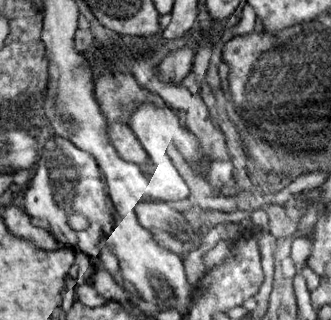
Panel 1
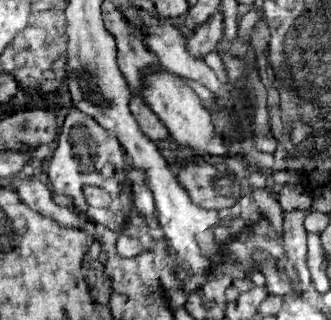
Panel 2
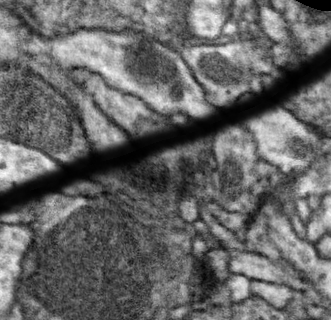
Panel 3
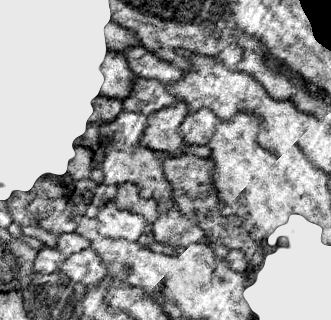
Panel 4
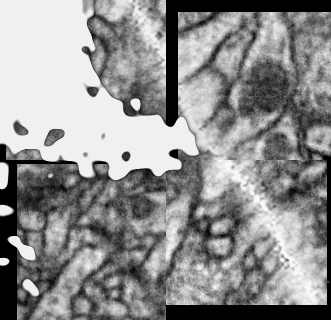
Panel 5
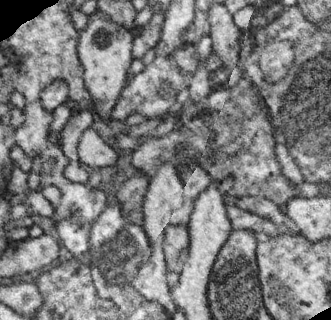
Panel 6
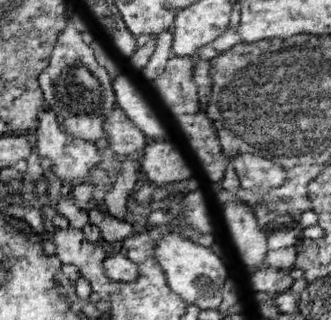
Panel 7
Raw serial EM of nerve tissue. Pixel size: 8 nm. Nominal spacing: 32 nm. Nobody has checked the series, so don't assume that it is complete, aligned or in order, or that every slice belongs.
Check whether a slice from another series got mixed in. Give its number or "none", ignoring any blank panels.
4

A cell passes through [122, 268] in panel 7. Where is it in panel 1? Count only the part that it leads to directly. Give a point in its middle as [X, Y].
[86, 295]

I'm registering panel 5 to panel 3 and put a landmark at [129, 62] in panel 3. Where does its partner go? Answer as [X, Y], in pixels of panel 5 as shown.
[267, 67]

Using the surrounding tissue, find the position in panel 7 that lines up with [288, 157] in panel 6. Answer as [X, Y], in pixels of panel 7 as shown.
[205, 91]

